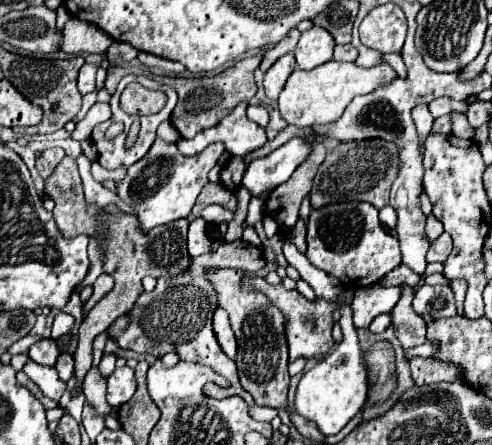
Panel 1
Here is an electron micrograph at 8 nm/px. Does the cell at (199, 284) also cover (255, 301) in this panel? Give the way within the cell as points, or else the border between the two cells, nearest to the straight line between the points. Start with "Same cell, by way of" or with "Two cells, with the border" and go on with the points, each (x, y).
Two cells, with the border (219, 307), (216, 289), (207, 277), (207, 271), (211, 269), (240, 269), (249, 273)

